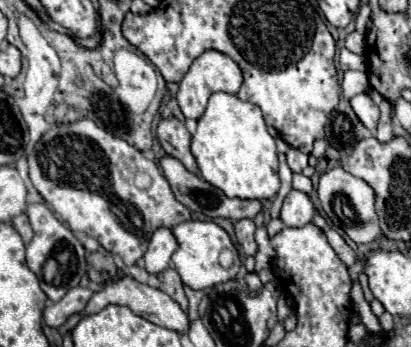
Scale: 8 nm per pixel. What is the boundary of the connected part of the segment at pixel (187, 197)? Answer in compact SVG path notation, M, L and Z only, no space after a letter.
M162 156L160 158L160 168L164 172L164 178L168 180L176 200L180 204L184 204L186 208L190 208L192 212L202 212L206 214L208 218L230 218L230 220L240 220L240 218L254 218L260 210L262 210L262 204L258 200L240 200L240 198L228 198L224 196L224 192L220 192L218 188L214 188L212 184L208 184L202 176L194 174L194 172L188 172L184 168L184 164L180 164L180 160L172 158L172 156Z

